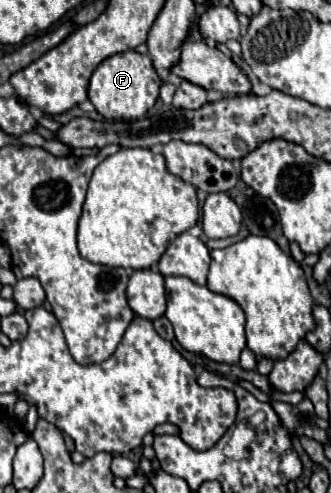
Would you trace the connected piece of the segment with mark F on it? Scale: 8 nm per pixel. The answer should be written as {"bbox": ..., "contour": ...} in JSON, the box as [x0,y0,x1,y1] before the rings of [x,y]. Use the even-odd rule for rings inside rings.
{"bbox":[88,51,160,119],"contour":[[[124,51],[104,59],[92,73],[88,99],[96,111],[106,119],[140,119],[158,99],[160,77],[152,67],[148,55],[138,51]]]}

